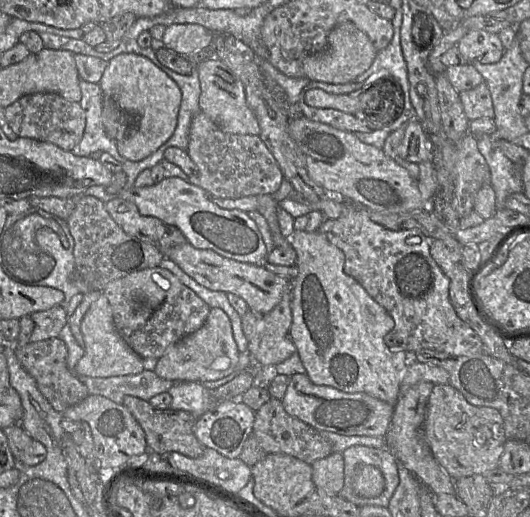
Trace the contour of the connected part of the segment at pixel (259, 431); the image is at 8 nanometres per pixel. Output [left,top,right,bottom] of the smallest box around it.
[252,397,333,465]

